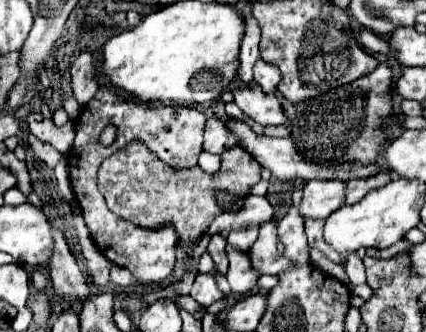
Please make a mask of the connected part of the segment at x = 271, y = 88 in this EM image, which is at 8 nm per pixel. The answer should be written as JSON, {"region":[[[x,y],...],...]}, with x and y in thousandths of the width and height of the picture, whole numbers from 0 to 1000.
{"region":[[[613,175],[603,181],[599,205],[594,205],[594,229],[599,229],[599,247],[613,259],[613,271],[622,283],[641,283],[650,271],[650,253],[660,247],[660,229],[655,229],[655,211],[631,199],[627,187],[617,187]]]}

